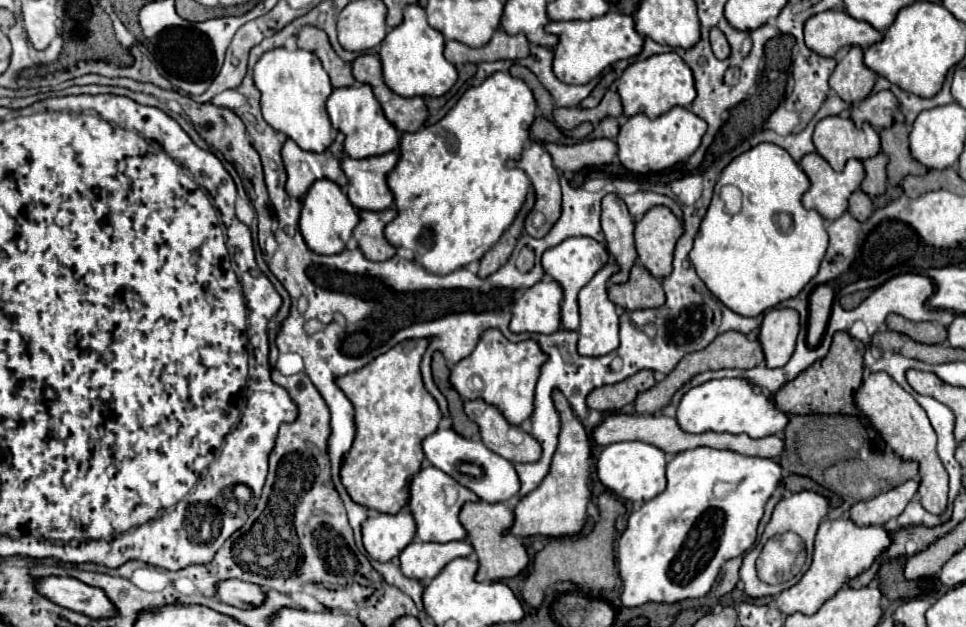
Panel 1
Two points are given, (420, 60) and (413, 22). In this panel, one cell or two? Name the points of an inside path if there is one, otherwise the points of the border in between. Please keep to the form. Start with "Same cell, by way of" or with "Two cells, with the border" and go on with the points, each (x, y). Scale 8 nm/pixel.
Same cell, by way of (413, 41)

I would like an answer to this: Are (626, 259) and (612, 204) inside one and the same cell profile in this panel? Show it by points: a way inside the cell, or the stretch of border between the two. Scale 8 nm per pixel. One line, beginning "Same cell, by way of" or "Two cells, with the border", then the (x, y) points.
Same cell, by way of (626, 239)

